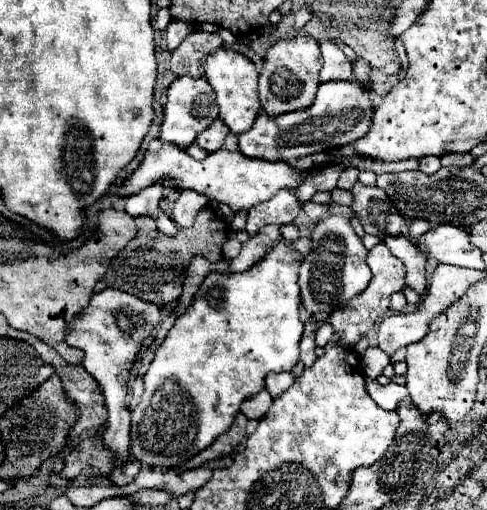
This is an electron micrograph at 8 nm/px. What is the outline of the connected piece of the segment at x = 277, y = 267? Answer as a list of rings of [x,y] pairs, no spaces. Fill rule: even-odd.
[[[279,238],[265,256],[245,272],[211,272],[191,306],[175,320],[165,340],[155,352],[155,358],[143,378],[145,392],[131,414],[131,452],[129,458],[147,466],[177,468],[205,450],[215,438],[229,430],[239,404],[263,388],[269,372],[293,370],[299,362],[299,340],[303,324],[299,320],[299,284],[297,274],[303,262],[301,252],[293,242]]]

